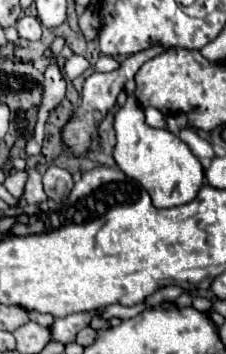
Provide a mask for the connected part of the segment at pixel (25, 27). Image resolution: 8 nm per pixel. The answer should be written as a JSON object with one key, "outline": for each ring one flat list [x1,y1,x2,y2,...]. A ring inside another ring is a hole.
{"outline":[[34,16,18,18,16,30,18,30,20,38,26,38,26,40,40,40,40,36,42,36,42,26]]}

